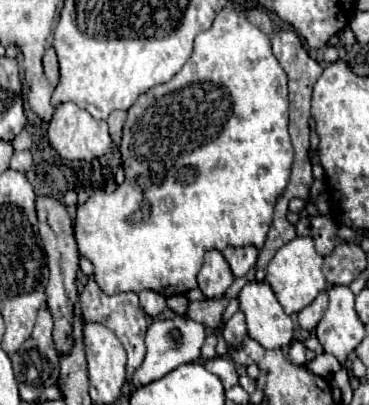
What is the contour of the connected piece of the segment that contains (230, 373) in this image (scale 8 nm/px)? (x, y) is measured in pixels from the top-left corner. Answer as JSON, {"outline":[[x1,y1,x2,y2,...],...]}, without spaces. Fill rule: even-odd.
{"outline":[[214,357,214,359,206,361,204,367,206,367,210,373,214,373,214,375,220,377,224,389,230,389,230,387,234,387,234,385,238,383,238,373,236,373,236,369,234,369,234,365,232,365,230,359]]}

